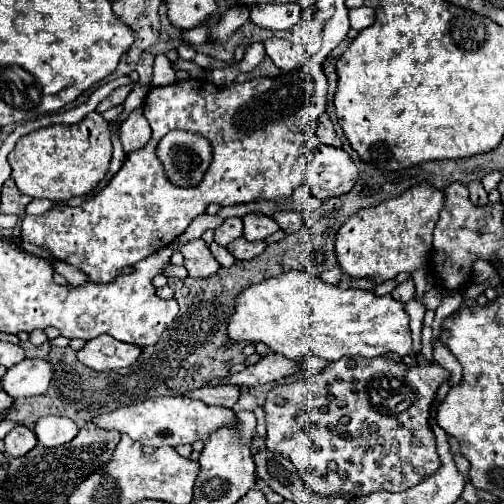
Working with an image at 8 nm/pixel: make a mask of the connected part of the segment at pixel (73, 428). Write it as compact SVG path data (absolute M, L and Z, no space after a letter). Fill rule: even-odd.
M48 415L36 423L34 433L44 447L58 447L58 445L64 445L76 437L78 425L68 417Z

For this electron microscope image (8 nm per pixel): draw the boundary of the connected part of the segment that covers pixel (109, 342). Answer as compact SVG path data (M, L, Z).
M100 335L90 341L76 353L78 361L94 371L108 371L108 369L122 369L132 365L140 357L142 349L114 339L112 335Z

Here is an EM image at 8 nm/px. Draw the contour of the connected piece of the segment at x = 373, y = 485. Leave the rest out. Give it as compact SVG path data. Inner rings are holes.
M384 355L384 357L344 357L344 359L338 359L338 361L332 361L324 367L324 371L320 371L318 375L310 375L310 377L304 377L302 381L294 381L294 383L284 383L284 385L276 385L268 391L268 397L266 397L266 403L264 403L264 411L266 411L266 423L268 423L268 435L266 435L266 449L270 451L276 451L276 453L282 453L284 457L288 457L296 467L298 471L302 473L306 485L322 495L322 497L338 497L338 495L352 495L352 497L360 497L360 495L368 495L368 493L374 493L374 491L404 491L404 489L410 489L414 485L418 485L420 481L424 481L428 475L436 473L440 469L440 457L438 457L438 451L436 451L436 437L428 425L428 409L434 401L434 395L438 391L438 387L448 381L450 373L446 369L442 369L438 363L432 363L432 365L414 365L414 367L408 367L404 363L394 363L392 355Z

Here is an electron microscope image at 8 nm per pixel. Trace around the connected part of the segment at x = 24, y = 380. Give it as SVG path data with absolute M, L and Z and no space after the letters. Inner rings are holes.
M24 359L10 367L2 377L2 389L14 399L34 397L48 389L54 375L54 365L46 359Z

